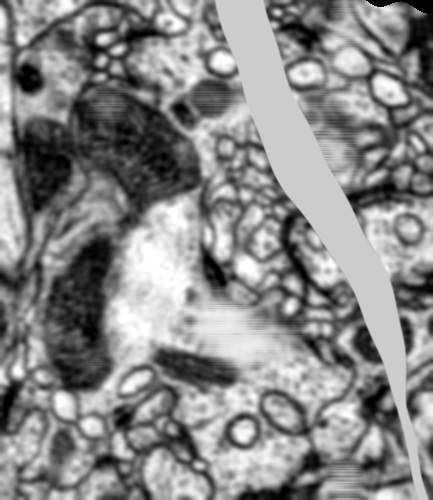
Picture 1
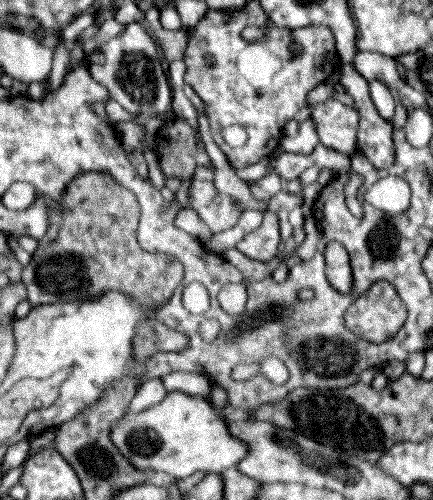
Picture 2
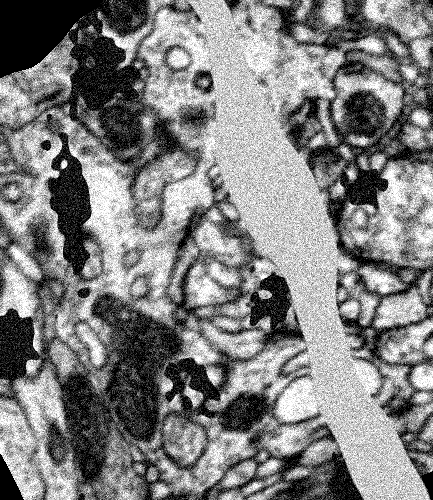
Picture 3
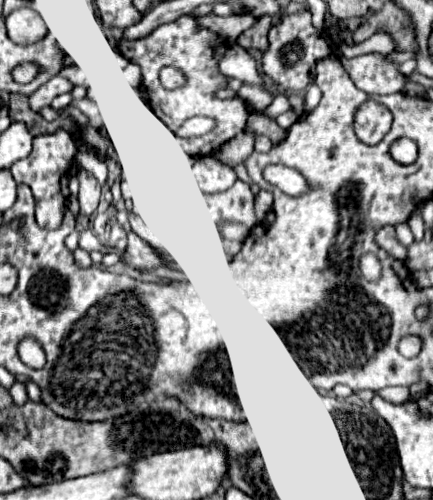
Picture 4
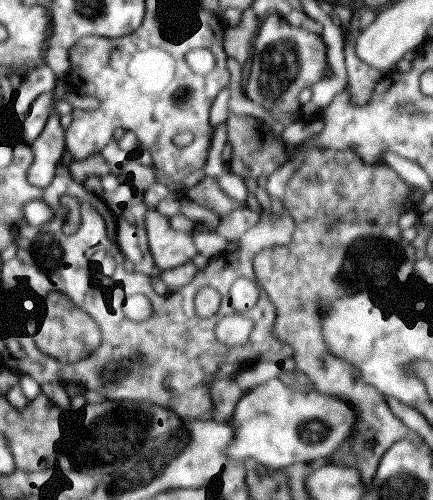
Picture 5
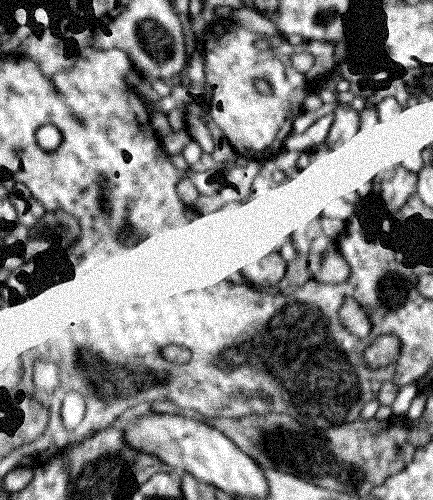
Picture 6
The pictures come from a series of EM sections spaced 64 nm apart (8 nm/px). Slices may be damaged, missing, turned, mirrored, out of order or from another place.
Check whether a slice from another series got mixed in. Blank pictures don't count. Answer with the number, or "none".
none

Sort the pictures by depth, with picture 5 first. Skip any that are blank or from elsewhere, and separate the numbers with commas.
5, 2, 3, 6, 1, 4

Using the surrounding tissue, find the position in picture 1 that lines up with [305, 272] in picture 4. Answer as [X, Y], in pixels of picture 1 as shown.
[155, 318]

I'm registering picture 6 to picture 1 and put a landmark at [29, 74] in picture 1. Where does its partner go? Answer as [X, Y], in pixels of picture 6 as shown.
[358, 477]

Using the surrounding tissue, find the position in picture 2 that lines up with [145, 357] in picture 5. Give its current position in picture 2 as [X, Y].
[299, 348]

